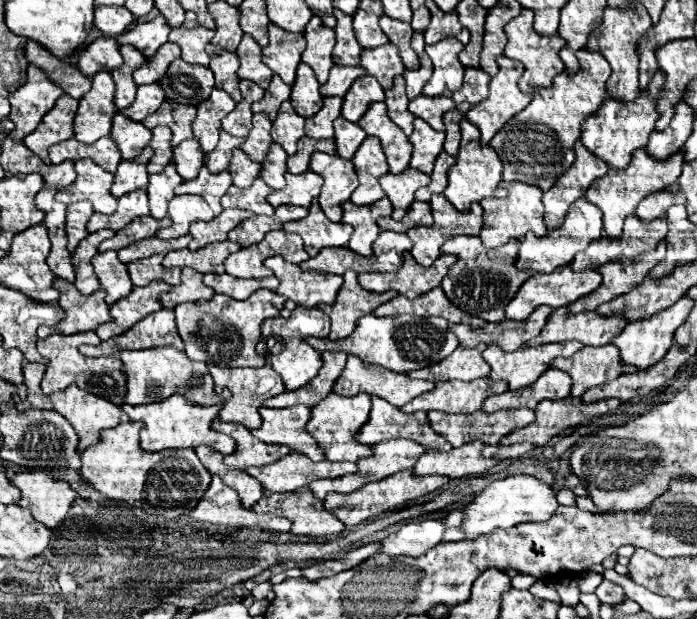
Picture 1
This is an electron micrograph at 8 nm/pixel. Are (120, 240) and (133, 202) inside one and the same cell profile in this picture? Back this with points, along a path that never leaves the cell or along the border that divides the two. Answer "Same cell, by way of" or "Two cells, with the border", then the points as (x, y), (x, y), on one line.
Two cells, with the border (116, 233), (121, 228), (125, 228), (136, 217), (150, 215)

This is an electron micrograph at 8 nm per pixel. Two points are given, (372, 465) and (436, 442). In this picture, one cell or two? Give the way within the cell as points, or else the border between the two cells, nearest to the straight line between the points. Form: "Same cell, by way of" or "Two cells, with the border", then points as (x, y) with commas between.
Two cells, with the border (371, 447), (373, 447), (373, 444), (380, 444), (390, 439), (407, 439), (417, 442), (426, 451)

